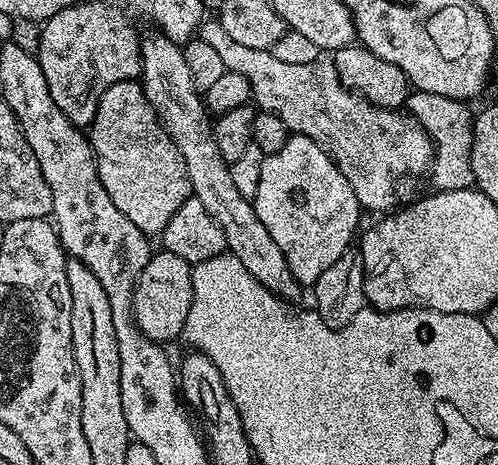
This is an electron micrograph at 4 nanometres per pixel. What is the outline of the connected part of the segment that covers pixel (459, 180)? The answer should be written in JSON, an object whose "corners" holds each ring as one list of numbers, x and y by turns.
{"corners":[[423,90,411,91,406,98,407,111,417,119,421,126,429,132,431,141,436,145,435,155,431,159,429,178,438,190,467,190,474,186,472,176,472,136,474,135,473,109,467,103,454,98,439,96]]}

